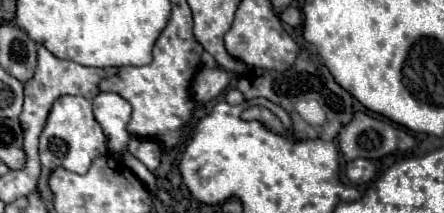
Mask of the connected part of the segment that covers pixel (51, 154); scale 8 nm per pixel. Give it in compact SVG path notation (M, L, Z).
M60 96L46 120L46 126L40 134L40 162L46 168L66 168L76 174L86 174L92 160L98 156L106 156L106 138L102 134L100 124L92 114L92 104L84 96Z

